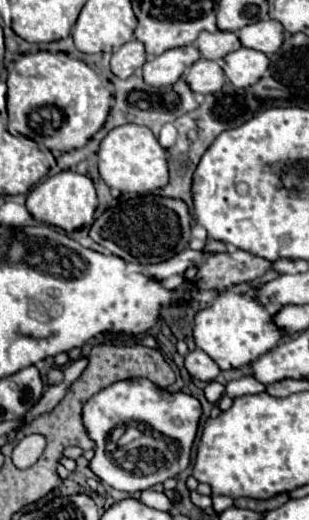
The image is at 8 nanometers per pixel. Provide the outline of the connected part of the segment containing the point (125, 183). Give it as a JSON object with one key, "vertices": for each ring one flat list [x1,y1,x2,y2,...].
{"vertices":[[127,123,111,129,99,147,99,173,101,179,123,193,149,193,153,189,165,187,169,181,167,173,167,151,159,145,157,137,149,127]]}

